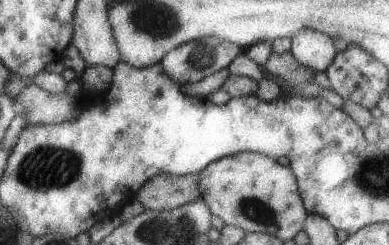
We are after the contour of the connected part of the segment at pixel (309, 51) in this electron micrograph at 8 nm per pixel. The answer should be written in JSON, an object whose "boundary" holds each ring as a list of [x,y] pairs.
{"boundary":[[[314,29],[293,34],[291,53],[305,67],[324,72],[337,55],[333,38]]]}

